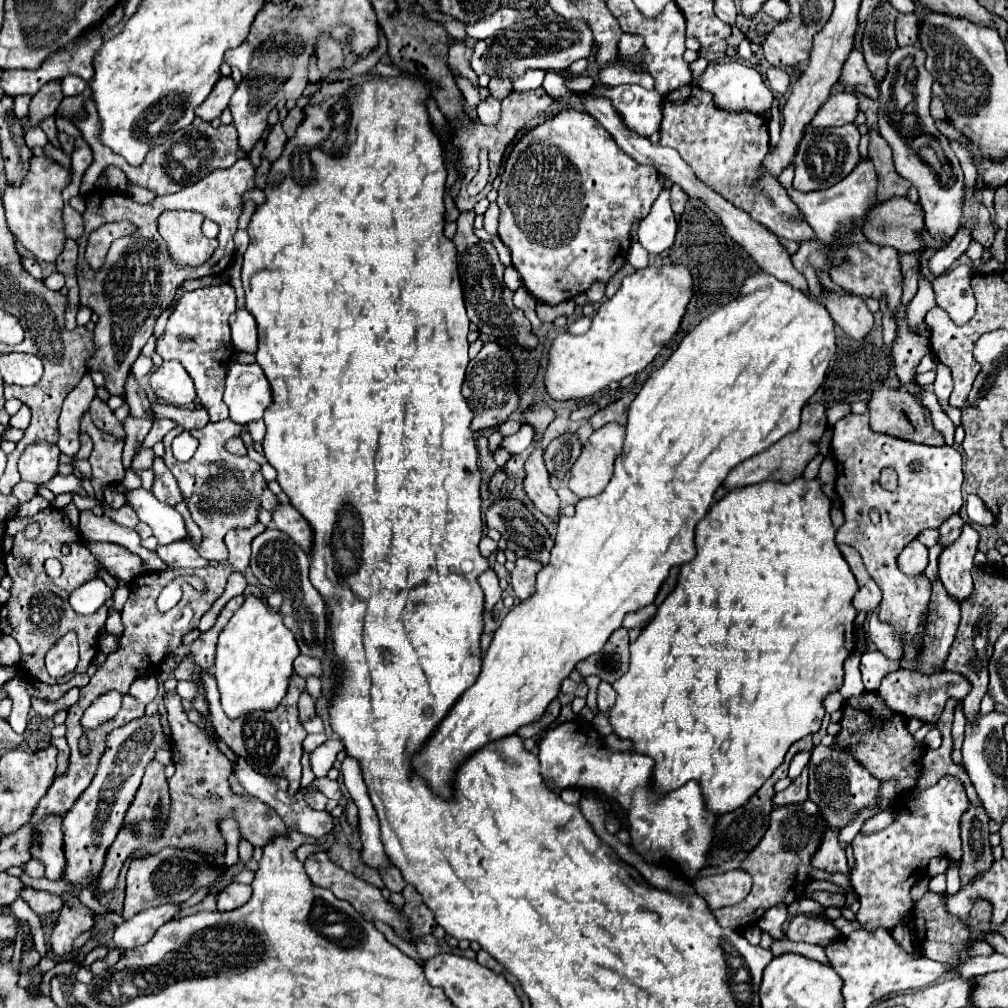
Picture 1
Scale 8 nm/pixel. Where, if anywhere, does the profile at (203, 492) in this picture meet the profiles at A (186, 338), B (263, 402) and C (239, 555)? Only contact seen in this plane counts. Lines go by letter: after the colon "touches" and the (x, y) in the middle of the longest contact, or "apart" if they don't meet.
A: touches (218, 420)
B: touches (235, 422)
C: touches (227, 533)

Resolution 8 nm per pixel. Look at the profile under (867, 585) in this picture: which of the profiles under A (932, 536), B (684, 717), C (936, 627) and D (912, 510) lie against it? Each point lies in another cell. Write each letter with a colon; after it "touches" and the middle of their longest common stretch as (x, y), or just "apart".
A: apart
B: touches (853, 576)
C: apart
D: touches (865, 568)

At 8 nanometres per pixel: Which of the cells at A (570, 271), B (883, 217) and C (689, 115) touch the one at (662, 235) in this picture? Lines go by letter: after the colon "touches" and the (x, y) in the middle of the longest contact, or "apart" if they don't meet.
A: touches (651, 205)
B: apart
C: apart

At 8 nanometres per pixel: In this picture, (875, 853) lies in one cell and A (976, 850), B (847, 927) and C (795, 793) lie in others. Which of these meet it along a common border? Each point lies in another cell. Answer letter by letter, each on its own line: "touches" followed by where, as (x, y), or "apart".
A: touches (960, 831)
B: touches (859, 922)
C: apart

